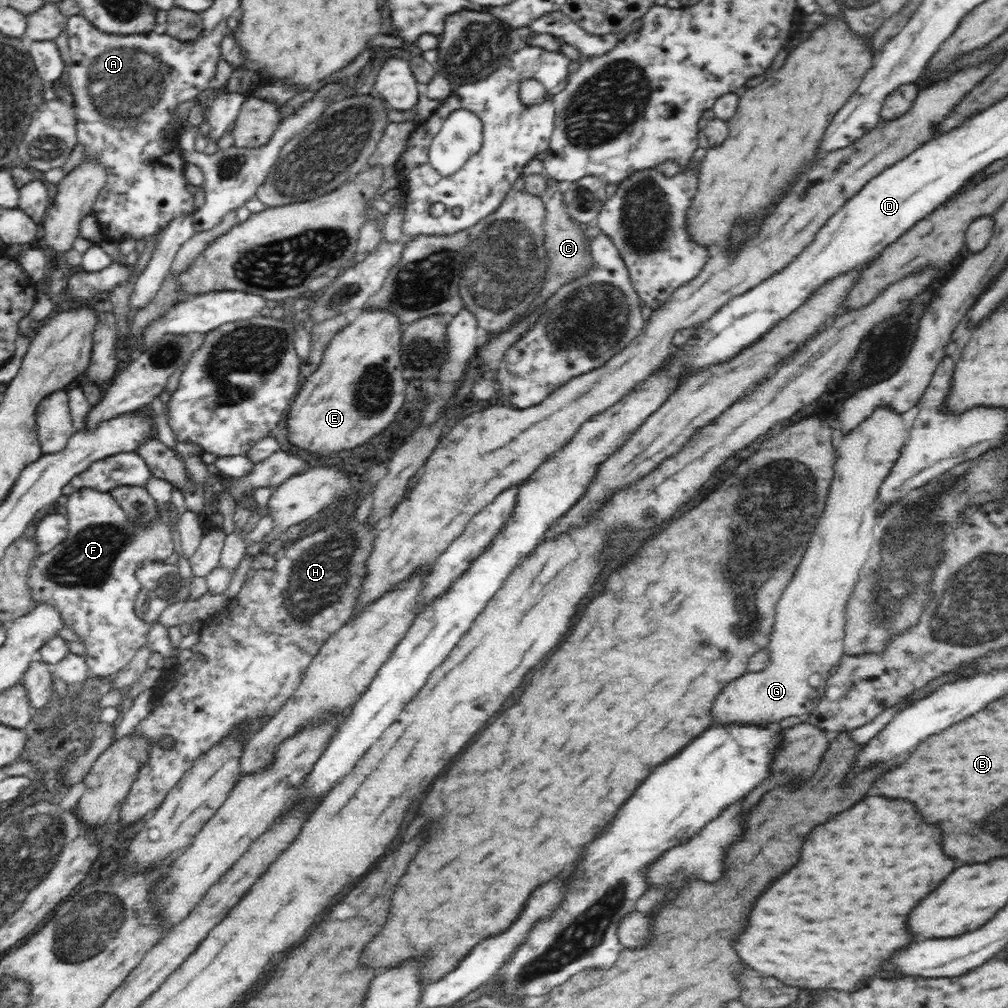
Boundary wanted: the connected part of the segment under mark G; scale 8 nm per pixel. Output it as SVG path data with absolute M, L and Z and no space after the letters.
M878 406L872 414L852 432L845 434L840 442L840 458L834 464L834 477L829 488L824 510L818 516L813 536L806 546L806 552L800 560L796 572L786 585L786 590L776 604L775 623L768 643L770 662L760 672L744 673L740 678L730 682L716 698L712 712L716 712L714 724L765 724L777 726L789 716L810 714L819 707L820 699L826 693L830 670L838 665L845 655L843 640L845 638L845 619L847 603L854 594L855 587L863 576L869 556L876 545L877 498L880 485L890 472L904 446L905 427L902 416L895 413L890 406Z

